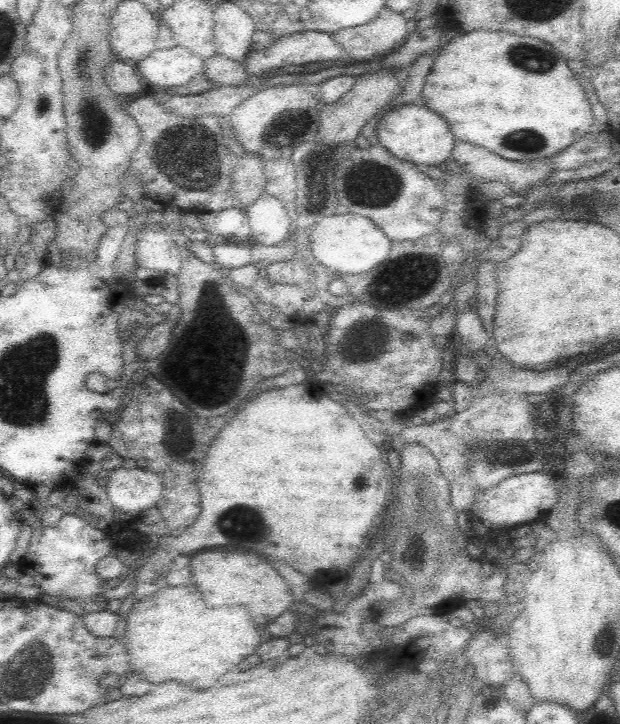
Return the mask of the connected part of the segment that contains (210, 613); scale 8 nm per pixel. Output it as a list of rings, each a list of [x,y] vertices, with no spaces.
[[[166,585],[163,589],[157,590],[154,596],[148,596],[148,598],[144,598],[144,600],[140,600],[138,604],[136,604],[136,608],[130,612],[130,616],[128,616],[128,620],[126,620],[126,632],[124,632],[124,638],[122,638],[122,632],[119,632],[120,638],[126,644],[126,648],[128,648],[128,656],[130,656],[130,668],[134,670],[134,672],[140,672],[140,674],[144,674],[144,678],[148,680],[148,682],[154,682],[154,684],[160,684],[160,682],[166,682],[166,680],[178,680],[178,682],[182,682],[182,684],[190,684],[190,686],[194,686],[194,688],[198,688],[198,690],[206,690],[208,686],[212,686],[220,676],[224,676],[232,666],[236,666],[236,664],[240,664],[244,658],[248,658],[250,654],[254,654],[256,652],[256,648],[262,644],[262,638],[260,638],[260,632],[258,632],[258,628],[254,626],[254,622],[252,622],[252,618],[250,618],[250,614],[244,610],[244,608],[240,608],[240,606],[234,606],[234,608],[208,608],[206,604],[204,604],[204,600],[202,600],[202,592],[198,592],[194,586],[172,586]]]

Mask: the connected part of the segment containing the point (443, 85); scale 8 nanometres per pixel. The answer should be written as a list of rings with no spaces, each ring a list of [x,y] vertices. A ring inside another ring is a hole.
[[[473,30],[470,34],[460,34],[442,48],[422,94],[426,98],[424,104],[448,120],[454,138],[484,146],[506,160],[530,162],[552,158],[590,133],[594,122],[592,105],[574,76],[560,51],[546,42],[496,30]]]

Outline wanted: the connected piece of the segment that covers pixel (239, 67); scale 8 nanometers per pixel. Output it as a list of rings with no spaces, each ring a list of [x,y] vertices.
[[[218,54],[218,56],[212,56],[206,60],[206,64],[203,66],[204,74],[218,82],[216,85],[228,85],[228,86],[240,86],[244,84],[250,73],[244,68],[244,64],[230,60],[230,58],[224,58],[224,56]]]

